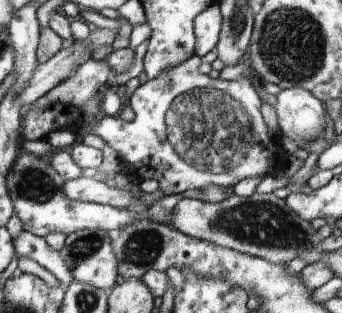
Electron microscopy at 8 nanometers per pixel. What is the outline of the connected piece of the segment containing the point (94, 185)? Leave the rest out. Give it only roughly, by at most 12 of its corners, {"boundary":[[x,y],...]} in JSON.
{"boundary":[[97,177],[65,181],[65,197],[127,208],[129,189]]}

